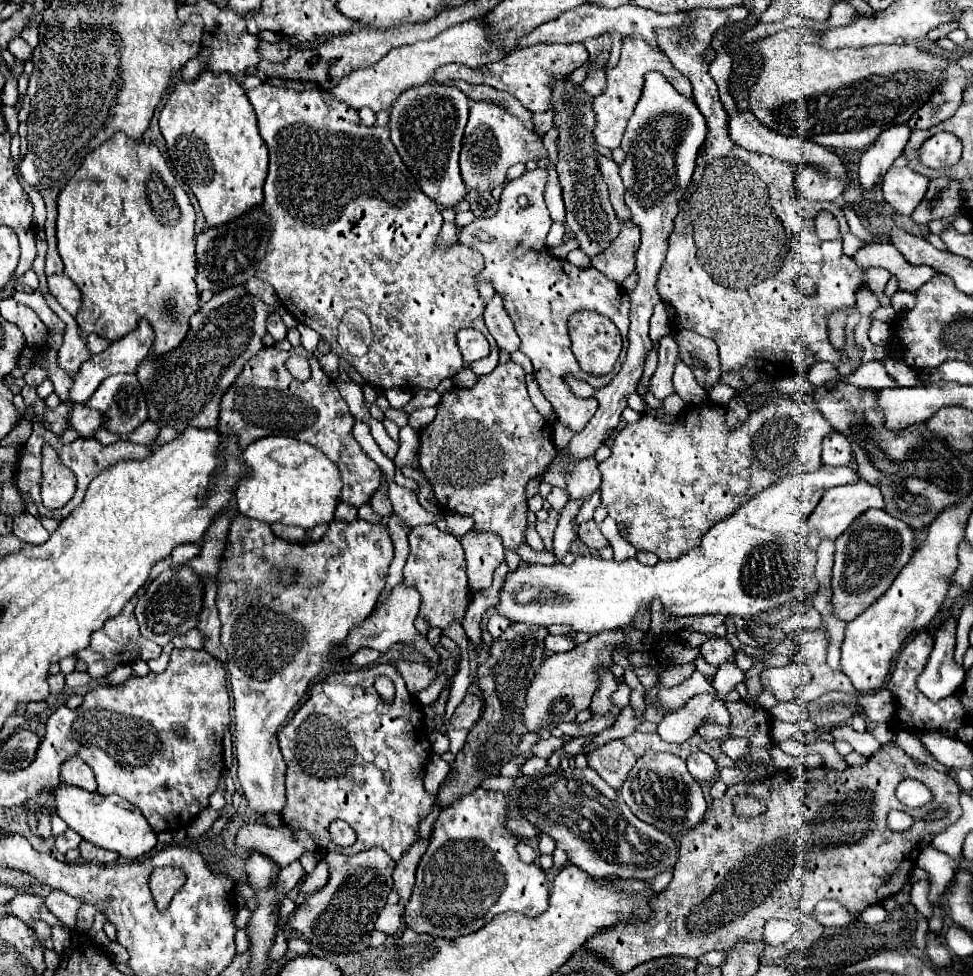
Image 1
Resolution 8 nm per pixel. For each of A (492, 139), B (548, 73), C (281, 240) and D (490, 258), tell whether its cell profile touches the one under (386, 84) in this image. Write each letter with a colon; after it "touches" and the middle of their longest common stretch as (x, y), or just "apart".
A: apart
B: touches (466, 65)
C: touches (342, 100)
D: apart

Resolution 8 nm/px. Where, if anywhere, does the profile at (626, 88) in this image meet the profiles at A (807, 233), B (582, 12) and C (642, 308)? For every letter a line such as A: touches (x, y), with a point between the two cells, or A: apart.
A: touches (678, 70)
B: touches (642, 39)
C: touches (641, 93)

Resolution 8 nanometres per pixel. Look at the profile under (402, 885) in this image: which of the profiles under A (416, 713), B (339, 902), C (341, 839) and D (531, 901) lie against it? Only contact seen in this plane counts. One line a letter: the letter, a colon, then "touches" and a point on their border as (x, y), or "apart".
A: touches (407, 849)
B: touches (392, 875)
C: apart
D: touches (415, 871)

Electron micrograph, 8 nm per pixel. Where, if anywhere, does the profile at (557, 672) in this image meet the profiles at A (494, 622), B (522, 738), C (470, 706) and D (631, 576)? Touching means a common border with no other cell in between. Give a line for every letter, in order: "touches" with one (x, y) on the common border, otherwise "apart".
A: apart
B: touches (525, 697)
C: apart
D: touches (604, 630)

